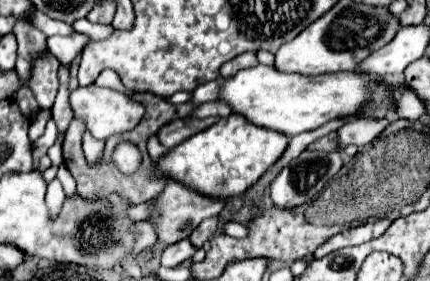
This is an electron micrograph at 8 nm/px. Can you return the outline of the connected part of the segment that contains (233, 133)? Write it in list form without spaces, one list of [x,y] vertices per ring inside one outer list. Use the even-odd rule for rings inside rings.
[[[230,115],[170,149],[156,169],[160,175],[170,175],[170,179],[190,185],[204,195],[234,197],[252,187],[282,157],[288,141],[290,139],[284,133],[274,133],[274,129],[254,129],[254,125],[246,125],[242,117]]]

